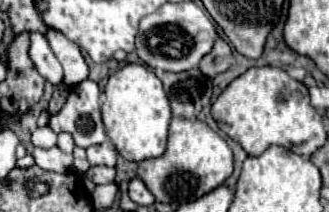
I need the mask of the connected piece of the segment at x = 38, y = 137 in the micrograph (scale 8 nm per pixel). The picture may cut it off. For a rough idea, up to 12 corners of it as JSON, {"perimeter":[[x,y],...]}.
{"perimeter":[[48,125],[32,133],[32,143],[44,149],[56,145],[56,133]]}

